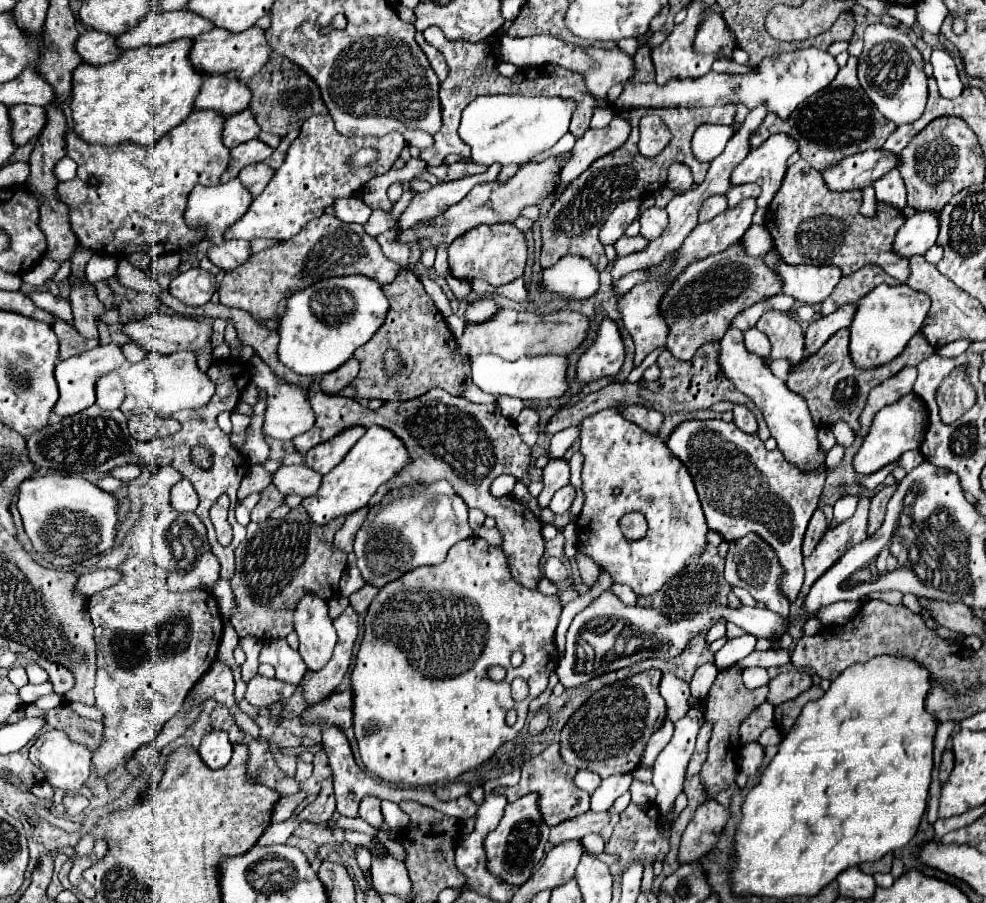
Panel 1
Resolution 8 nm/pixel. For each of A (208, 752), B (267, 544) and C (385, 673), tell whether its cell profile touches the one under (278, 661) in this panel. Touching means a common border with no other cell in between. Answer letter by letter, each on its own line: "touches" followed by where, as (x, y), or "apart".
A: apart
B: touches (274, 638)
C: apart

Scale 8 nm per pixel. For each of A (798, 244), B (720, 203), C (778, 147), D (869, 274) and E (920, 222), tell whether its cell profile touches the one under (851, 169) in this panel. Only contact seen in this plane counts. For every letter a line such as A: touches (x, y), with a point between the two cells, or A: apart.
A: touches (834, 190)
B: apart
C: apart
D: apart
E: apart

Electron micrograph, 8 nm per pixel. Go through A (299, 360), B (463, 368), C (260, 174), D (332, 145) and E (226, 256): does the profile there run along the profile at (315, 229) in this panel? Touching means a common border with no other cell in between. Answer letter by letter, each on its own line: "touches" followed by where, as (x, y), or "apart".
A: touches (325, 279)
B: touches (393, 279)
C: apart
D: touches (301, 227)
E: touches (239, 265)

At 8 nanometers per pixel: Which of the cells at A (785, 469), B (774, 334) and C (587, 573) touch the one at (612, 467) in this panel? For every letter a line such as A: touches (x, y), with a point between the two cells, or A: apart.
A: touches (692, 481)
B: apart
C: touches (590, 557)

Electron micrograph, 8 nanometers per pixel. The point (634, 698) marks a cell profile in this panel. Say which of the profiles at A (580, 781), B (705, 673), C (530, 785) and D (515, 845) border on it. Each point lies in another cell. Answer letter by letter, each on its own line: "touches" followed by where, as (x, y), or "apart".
A: touches (591, 771)
B: apart
C: touches (567, 763)
D: apart

